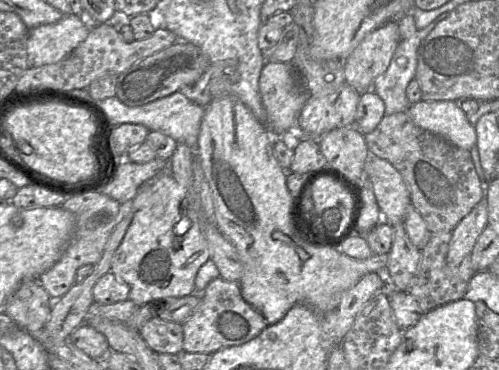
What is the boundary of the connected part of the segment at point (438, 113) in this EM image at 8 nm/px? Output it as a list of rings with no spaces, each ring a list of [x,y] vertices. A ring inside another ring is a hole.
[[[420,100],[410,105],[408,113],[417,126],[446,139],[460,148],[470,151],[477,144],[475,126],[468,121],[467,114],[461,109],[457,101]]]

